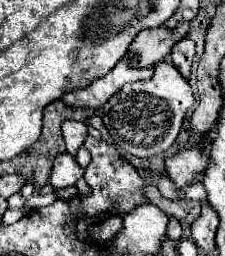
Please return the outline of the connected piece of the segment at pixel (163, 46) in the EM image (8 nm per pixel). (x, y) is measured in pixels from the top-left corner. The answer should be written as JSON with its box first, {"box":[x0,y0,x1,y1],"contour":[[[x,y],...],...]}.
{"box":[131,23,191,67],"contour":[[[177,23],[175,29],[167,29],[165,25],[155,27],[155,29],[145,29],[141,31],[141,35],[137,35],[137,39],[131,43],[131,51],[137,51],[137,55],[141,55],[141,65],[149,67],[153,63],[159,63],[163,59],[169,57],[173,45],[181,39],[185,39],[187,31],[189,31],[191,23]]]}

